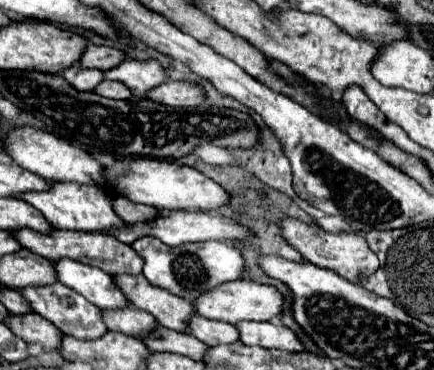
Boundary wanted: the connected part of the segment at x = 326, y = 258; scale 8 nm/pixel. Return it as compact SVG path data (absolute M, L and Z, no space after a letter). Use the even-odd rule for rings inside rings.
M285 217L281 223L277 223L281 229L281 237L295 247L295 251L299 251L299 255L303 259L307 259L309 263L317 265L317 267L327 267L333 269L335 273L339 273L341 277L359 283L361 275L371 275L373 273L373 259L377 259L377 255L369 249L365 237L361 233L329 233L325 229L321 229L315 223L303 223L299 219L293 217Z

